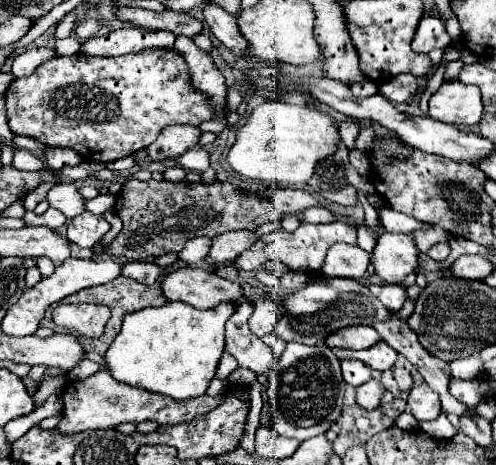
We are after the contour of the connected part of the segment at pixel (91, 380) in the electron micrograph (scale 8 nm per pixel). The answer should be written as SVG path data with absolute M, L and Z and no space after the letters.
M99 369L95 375L73 381L63 391L63 413L61 421L57 425L57 431L63 435L75 435L87 429L115 429L121 423L141 423L141 421L155 421L159 425L177 425L187 423L197 415L209 413L221 403L219 397L201 395L199 399L193 399L193 403L187 403L181 407L179 403L173 403L173 399L165 399L165 395L153 395L149 391L137 391L135 387L125 387L125 383L117 383L107 369Z

